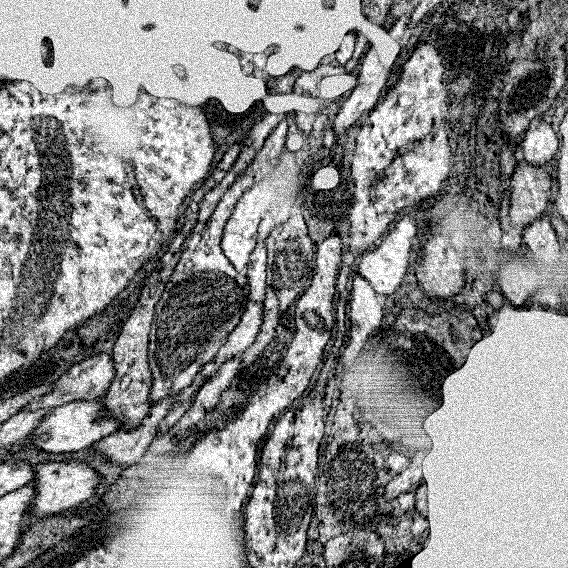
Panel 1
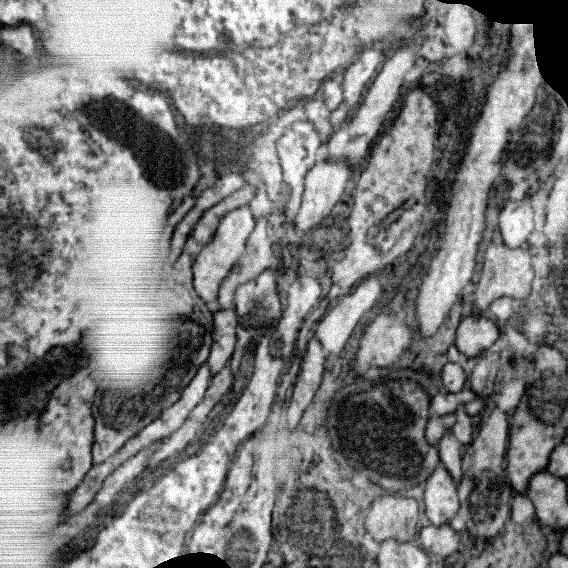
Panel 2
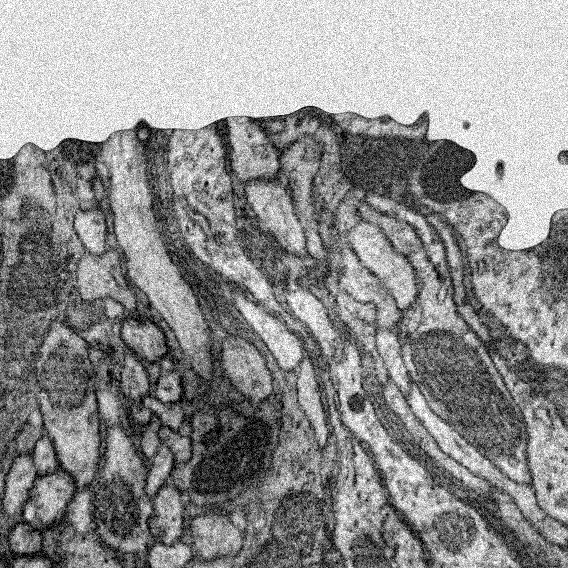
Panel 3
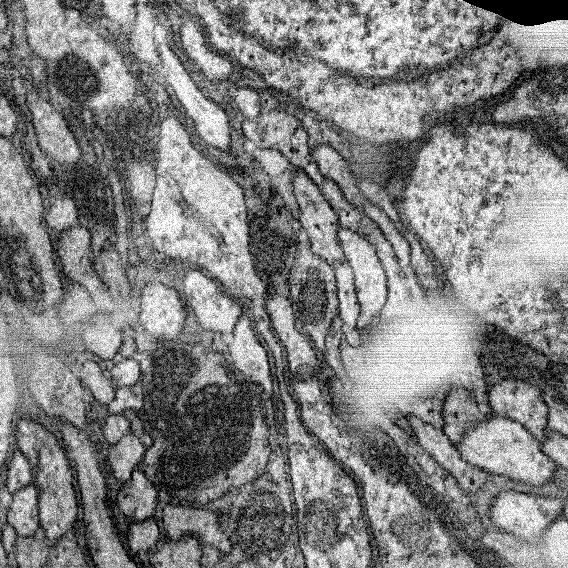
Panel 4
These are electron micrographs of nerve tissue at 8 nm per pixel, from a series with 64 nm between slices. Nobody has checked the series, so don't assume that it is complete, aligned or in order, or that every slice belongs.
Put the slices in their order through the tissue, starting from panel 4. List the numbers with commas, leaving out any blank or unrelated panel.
4, 1, 2, 3

